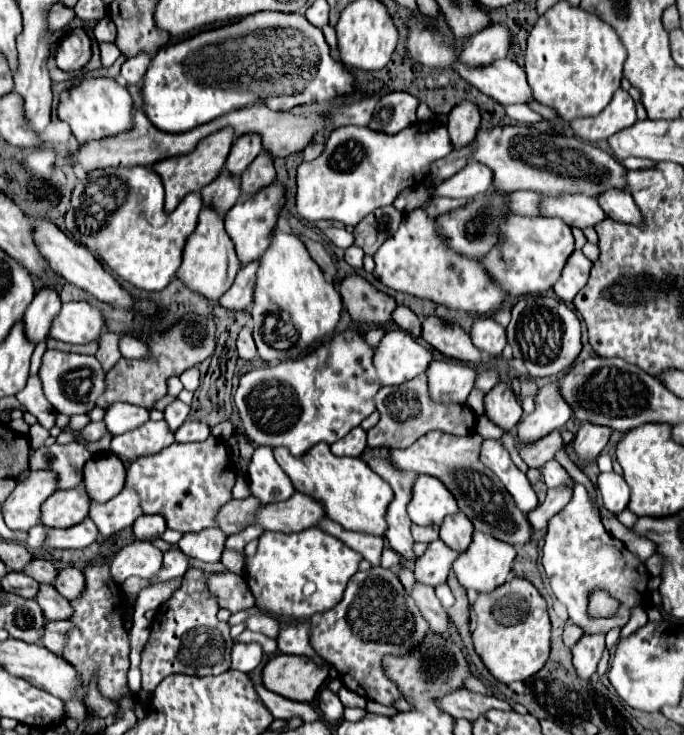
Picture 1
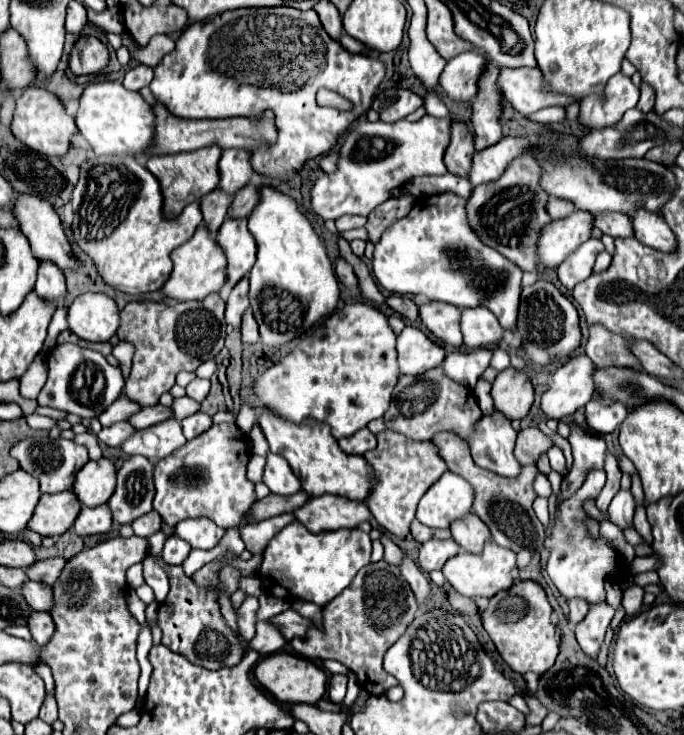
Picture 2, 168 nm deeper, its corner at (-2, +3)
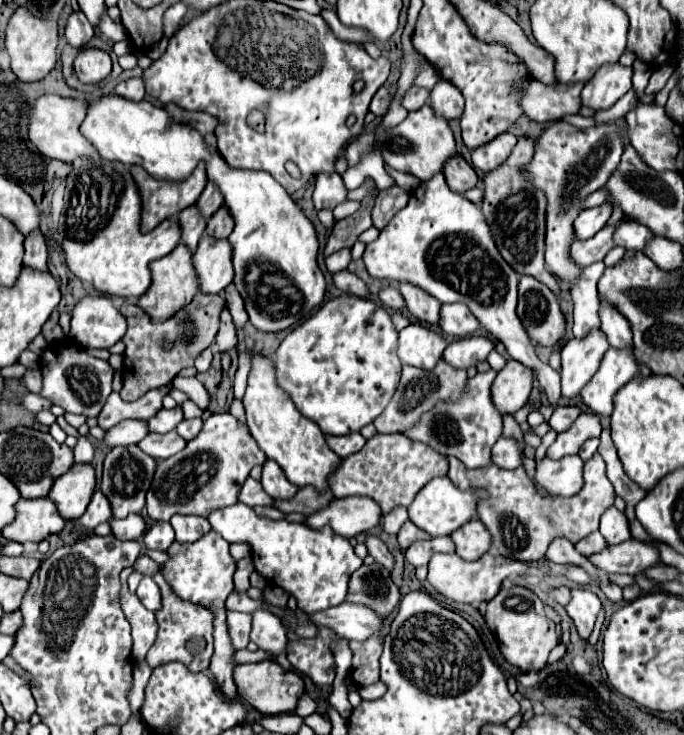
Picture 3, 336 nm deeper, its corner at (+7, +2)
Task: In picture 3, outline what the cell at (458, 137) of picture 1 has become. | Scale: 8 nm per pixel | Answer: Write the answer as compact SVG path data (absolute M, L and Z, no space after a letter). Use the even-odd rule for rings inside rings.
M455 155L453 159L449 159L445 163L445 169L443 169L443 175L447 179L447 185L449 189L453 189L455 193L465 193L469 189L473 189L479 181L475 169L461 157L461 155Z

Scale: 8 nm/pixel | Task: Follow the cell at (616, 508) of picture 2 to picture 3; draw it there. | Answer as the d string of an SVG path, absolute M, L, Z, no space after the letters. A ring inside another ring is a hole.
M609 507L609 509L603 513L599 531L601 531L601 535L605 537L607 545L617 545L617 543L623 543L623 541L631 539L627 517L625 517L621 511L617 511L615 507Z

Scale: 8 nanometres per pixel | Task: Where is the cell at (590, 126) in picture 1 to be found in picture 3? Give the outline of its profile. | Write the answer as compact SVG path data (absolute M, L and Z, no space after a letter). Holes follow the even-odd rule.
M621 63L603 65L597 71L597 77L593 77L593 81L585 85L581 93L583 105L593 109L613 107L629 89L633 89L631 77L633 77L633 67L625 67Z

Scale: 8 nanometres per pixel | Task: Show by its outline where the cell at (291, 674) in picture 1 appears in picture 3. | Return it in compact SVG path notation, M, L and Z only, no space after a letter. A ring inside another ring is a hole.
M259 661L259 663L245 663L233 669L233 681L237 685L237 693L243 701L255 707L263 715L281 715L293 713L299 697L305 691L305 683L295 671L285 671L277 661Z

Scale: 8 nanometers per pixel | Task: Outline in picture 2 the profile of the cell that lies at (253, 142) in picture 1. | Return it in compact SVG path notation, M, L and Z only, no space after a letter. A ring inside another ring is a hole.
M236 148L222 150L222 158L220 158L220 188L226 194L236 194L252 178L254 178L254 170L250 166L250 152L236 150Z

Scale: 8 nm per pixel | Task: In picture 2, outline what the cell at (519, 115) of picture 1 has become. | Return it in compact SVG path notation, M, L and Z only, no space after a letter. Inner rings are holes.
M544 108L540 112L534 112L528 116L528 120L538 122L538 124L554 124L564 120L564 108Z

